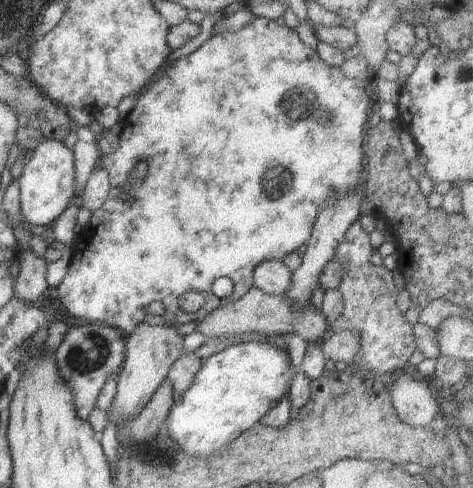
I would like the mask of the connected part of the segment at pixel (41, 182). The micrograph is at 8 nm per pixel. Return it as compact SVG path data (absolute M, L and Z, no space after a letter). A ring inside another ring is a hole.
M48 140L35 150L30 162L19 176L19 202L24 219L34 226L46 226L55 222L74 201L74 154L62 142Z

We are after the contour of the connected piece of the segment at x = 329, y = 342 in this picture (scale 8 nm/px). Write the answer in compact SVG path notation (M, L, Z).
M350 330L335 333L330 331L319 345L325 362L331 360L334 364L336 362L353 363L354 356L357 356L356 352L360 348L358 336Z

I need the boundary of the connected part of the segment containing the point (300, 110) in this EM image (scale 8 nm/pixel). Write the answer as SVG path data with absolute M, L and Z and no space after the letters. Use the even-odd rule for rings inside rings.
M254 16L254 20L248 24L248 26L244 26L242 30L234 30L234 32L224 32L224 34L214 34L196 50L196 52L192 52L192 54L188 56L183 56L179 59L176 59L174 63L170 64L166 62L164 64L163 70L160 70L160 76L155 78L156 82L154 84L150 84L148 88L146 87L140 96L138 96L138 100L134 104L134 108L128 113L125 119L122 121L124 126L122 126L122 132L118 135L118 148L114 150L114 152L110 152L110 154L106 154L101 156L99 159L98 166L100 168L104 168L106 172L108 172L108 178L110 182L110 191L108 192L108 198L104 200L104 204L102 204L101 208L94 209L92 211L92 218L90 218L90 222L86 224L83 228L82 233L76 238L74 246L71 248L73 255L70 263L68 264L68 272L66 276L64 276L64 280L60 283L58 288L58 304L61 309L70 314L71 316L75 316L76 318L84 318L91 323L100 323L105 326L110 326L110 328L118 329L123 332L134 332L134 328L138 326L138 324L148 324L150 326L162 326L162 325L174 325L176 322L178 323L186 323L186 322L200 322L206 314L210 314L214 310L229 304L230 302L235 302L239 300L254 286L254 280L252 280L252 272L254 272L254 268L257 268L258 264L262 264L262 262L266 262L266 260L284 260L286 256L292 254L300 248L302 245L306 245L308 240L310 240L312 236L312 230L314 230L314 222L316 222L316 216L320 214L320 208L322 208L322 204L326 204L328 200L330 200L330 196L334 196L334 192L346 192L347 190L356 190L356 186L360 184L360 173L362 171L362 158L363 154L366 150L363 148L364 144L364 132L366 120L368 120L368 110L370 108L369 105L369 93L365 91L365 84L360 82L360 80L352 80L350 78L346 78L342 73L340 67L332 67L328 64L325 64L320 56L312 50L309 46L306 46L302 40L297 35L296 31L289 29L287 26L280 26L276 21L272 19L268 19L265 17L256 17ZM141 161L145 161L149 165L148 170L148 178L146 178L146 182L142 184L142 186L132 186L130 184L130 174L132 174L132 170L134 170L134 166L139 164ZM125 191L130 195L130 198L134 200L136 198L136 204L126 204L124 201L118 198L118 192ZM221 277L228 277L234 283L234 291L228 298L220 299L217 298L212 292L212 285L215 280ZM189 290L200 292L204 294L205 303L200 310L197 312L184 312L180 309L178 305L178 298L182 296L184 293ZM152 302L160 302L160 304L164 305L164 314L160 314L160 316L153 316L146 312L146 306L148 304L152 304Z

